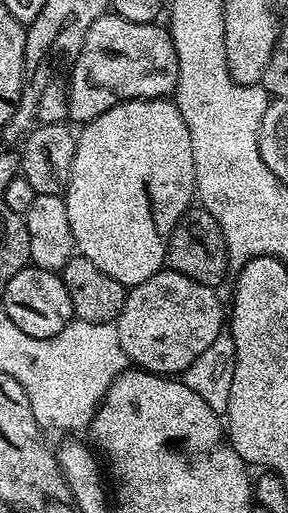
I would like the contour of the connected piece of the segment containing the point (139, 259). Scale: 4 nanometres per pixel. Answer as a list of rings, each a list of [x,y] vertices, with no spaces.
[[[169,98],[126,100],[116,104],[111,110],[107,110],[99,118],[92,120],[90,124],[84,125],[77,136],[77,147],[71,178],[69,179],[69,188],[63,197],[67,206],[67,222],[71,222],[71,234],[73,235],[76,251],[91,262],[95,262],[95,266],[99,266],[99,270],[103,270],[103,274],[111,274],[111,278],[115,278],[120,284],[132,286],[147,282],[147,278],[151,278],[155,273],[166,267],[165,252],[169,248],[171,234],[177,223],[186,219],[187,213],[195,200],[195,189],[197,187],[195,158],[191,146],[191,134],[187,130],[187,122],[183,122],[183,114],[177,109],[176,103]]]

